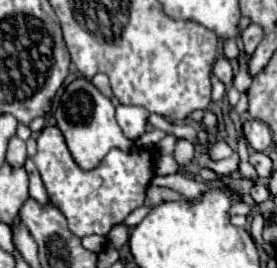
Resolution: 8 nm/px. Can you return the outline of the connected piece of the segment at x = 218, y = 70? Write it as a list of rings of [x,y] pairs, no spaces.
[[[218,59],[212,67],[212,73],[226,85],[226,89],[232,87],[232,65],[228,59]]]

